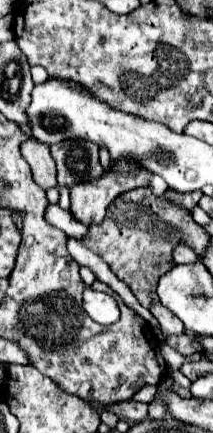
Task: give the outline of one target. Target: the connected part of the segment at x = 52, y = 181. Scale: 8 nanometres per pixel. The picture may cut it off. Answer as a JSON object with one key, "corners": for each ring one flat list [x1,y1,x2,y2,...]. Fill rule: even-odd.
{"corners":[[27,139,21,145,21,155,29,163,33,179,35,179,37,185,41,185,43,189,57,187,55,163,53,163,53,157,49,153,49,145,47,143,41,143,41,141,35,141,35,139]]}

